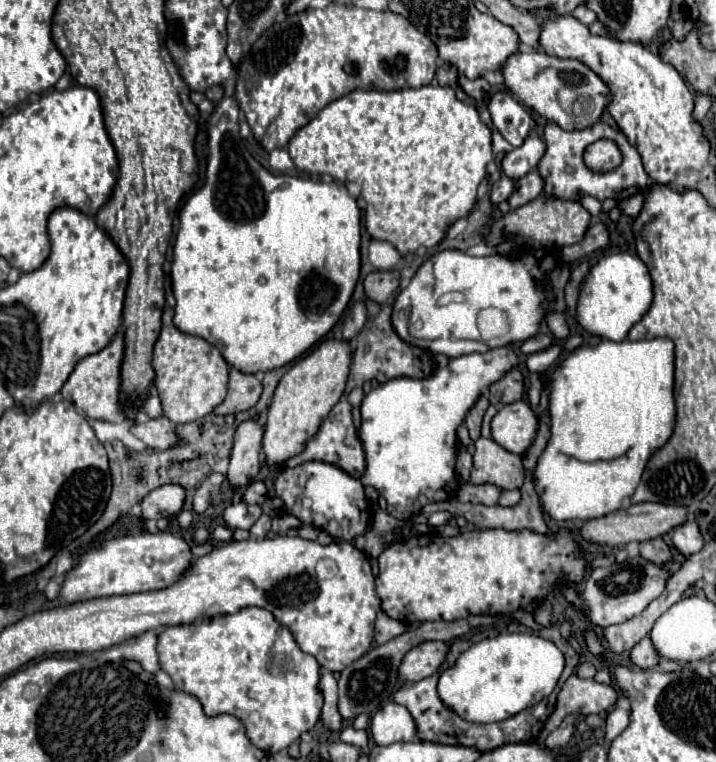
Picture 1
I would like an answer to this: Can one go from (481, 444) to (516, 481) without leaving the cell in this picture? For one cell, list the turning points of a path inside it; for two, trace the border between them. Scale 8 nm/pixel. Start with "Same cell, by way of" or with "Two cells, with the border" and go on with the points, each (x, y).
Same cell, by way of (499, 461)

